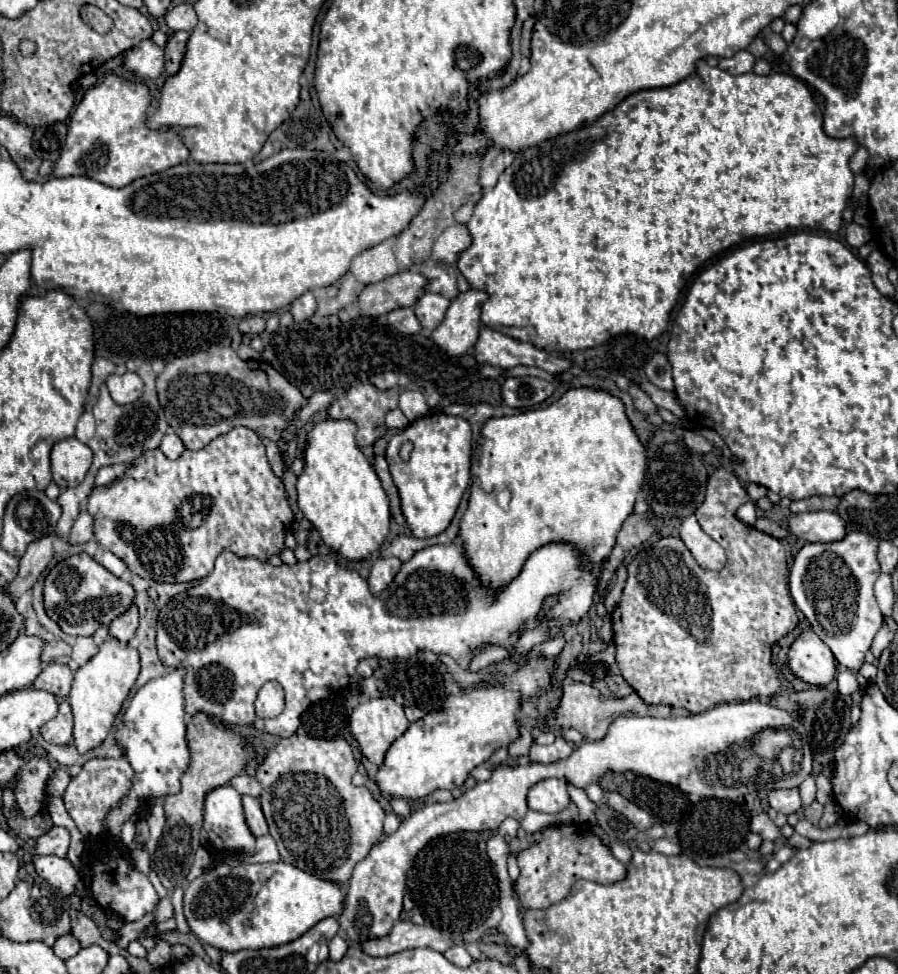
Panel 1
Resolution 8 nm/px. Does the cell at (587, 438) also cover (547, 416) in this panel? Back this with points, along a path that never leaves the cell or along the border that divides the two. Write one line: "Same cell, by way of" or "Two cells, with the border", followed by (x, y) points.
Same cell, by way of (587, 436), (574, 436)

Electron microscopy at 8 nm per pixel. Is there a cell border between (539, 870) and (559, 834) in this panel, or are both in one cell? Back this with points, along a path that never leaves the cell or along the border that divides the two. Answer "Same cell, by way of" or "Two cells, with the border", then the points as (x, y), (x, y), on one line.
Same cell, by way of (548, 873)

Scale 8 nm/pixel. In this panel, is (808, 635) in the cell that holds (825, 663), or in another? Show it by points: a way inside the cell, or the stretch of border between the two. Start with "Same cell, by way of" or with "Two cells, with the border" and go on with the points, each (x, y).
Same cell, by way of (813, 649)

